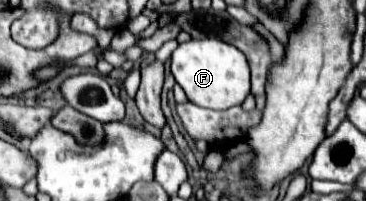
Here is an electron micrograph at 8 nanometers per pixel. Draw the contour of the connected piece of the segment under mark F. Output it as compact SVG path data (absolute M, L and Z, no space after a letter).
M202 37L180 43L172 53L172 75L184 89L188 101L206 109L230 109L242 105L250 93L250 69L244 53L218 37Z

